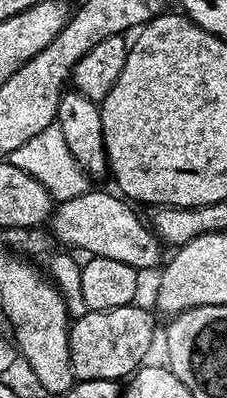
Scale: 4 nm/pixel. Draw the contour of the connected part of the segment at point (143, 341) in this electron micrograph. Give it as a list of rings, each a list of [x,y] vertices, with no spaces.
[[[133,302],[126,306],[118,306],[118,310],[98,310],[97,312],[90,312],[87,310],[81,311],[81,316],[71,321],[68,330],[68,341],[70,342],[70,362],[72,369],[76,375],[77,380],[115,380],[117,382],[123,381],[125,378],[131,377],[145,363],[144,360],[148,356],[148,351],[152,348],[152,339],[156,336],[156,324],[152,321],[152,316],[144,308],[139,308],[139,303]]]

